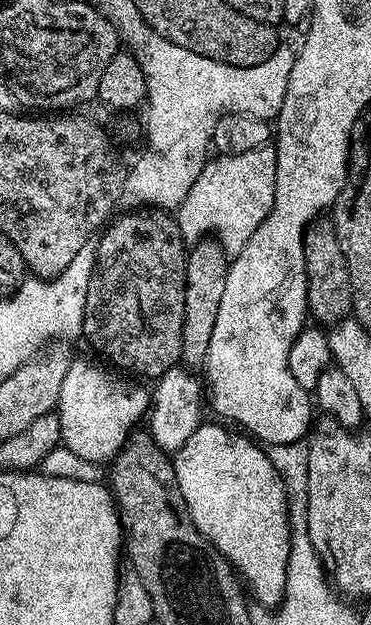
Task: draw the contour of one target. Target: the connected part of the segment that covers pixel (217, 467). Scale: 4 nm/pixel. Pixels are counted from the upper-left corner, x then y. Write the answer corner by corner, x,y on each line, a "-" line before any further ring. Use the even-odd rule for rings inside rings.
201,425
198,430
191,432
187,444
183,444
183,448
179,448
172,455
179,492
183,492
183,500
195,528
199,528
203,537
228,560
229,565
244,579
247,586
249,581
254,596
265,608
273,608
280,603
281,596
285,593
291,533
289,495
285,492
285,481
271,464
268,453
252,437
225,426

